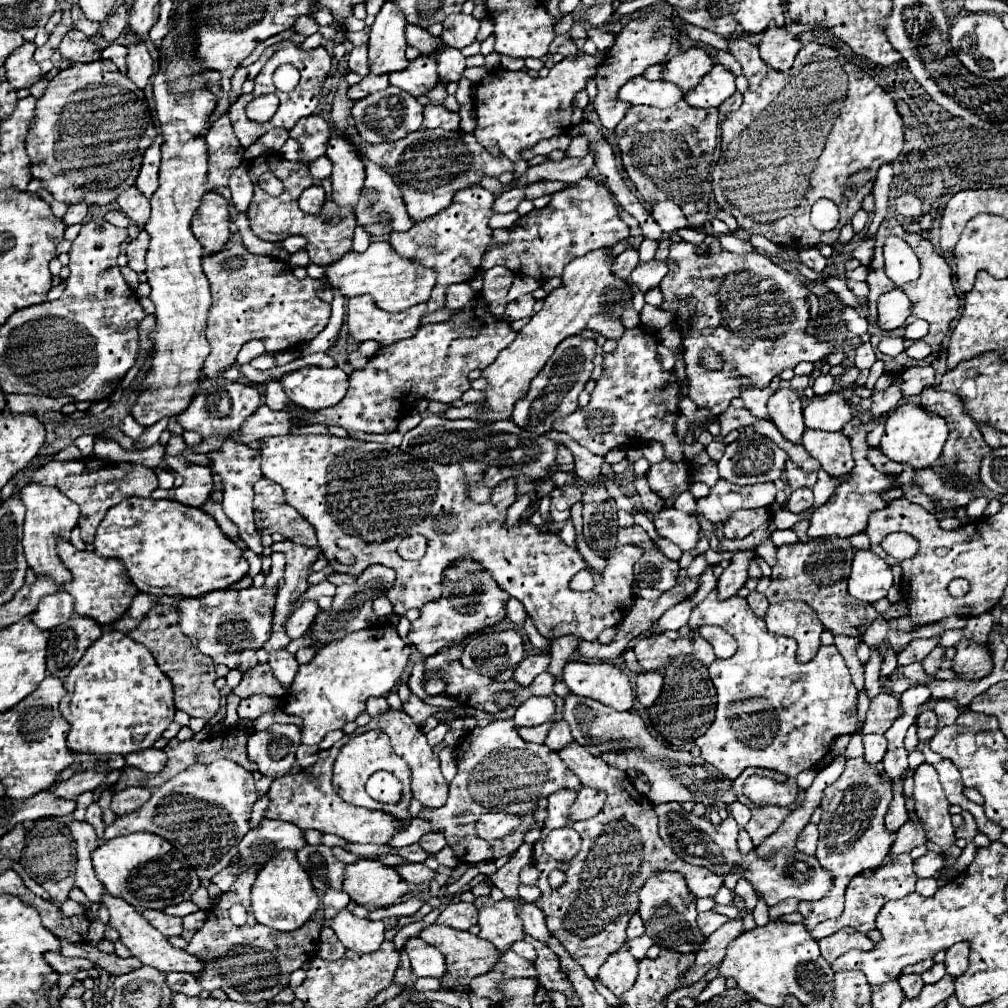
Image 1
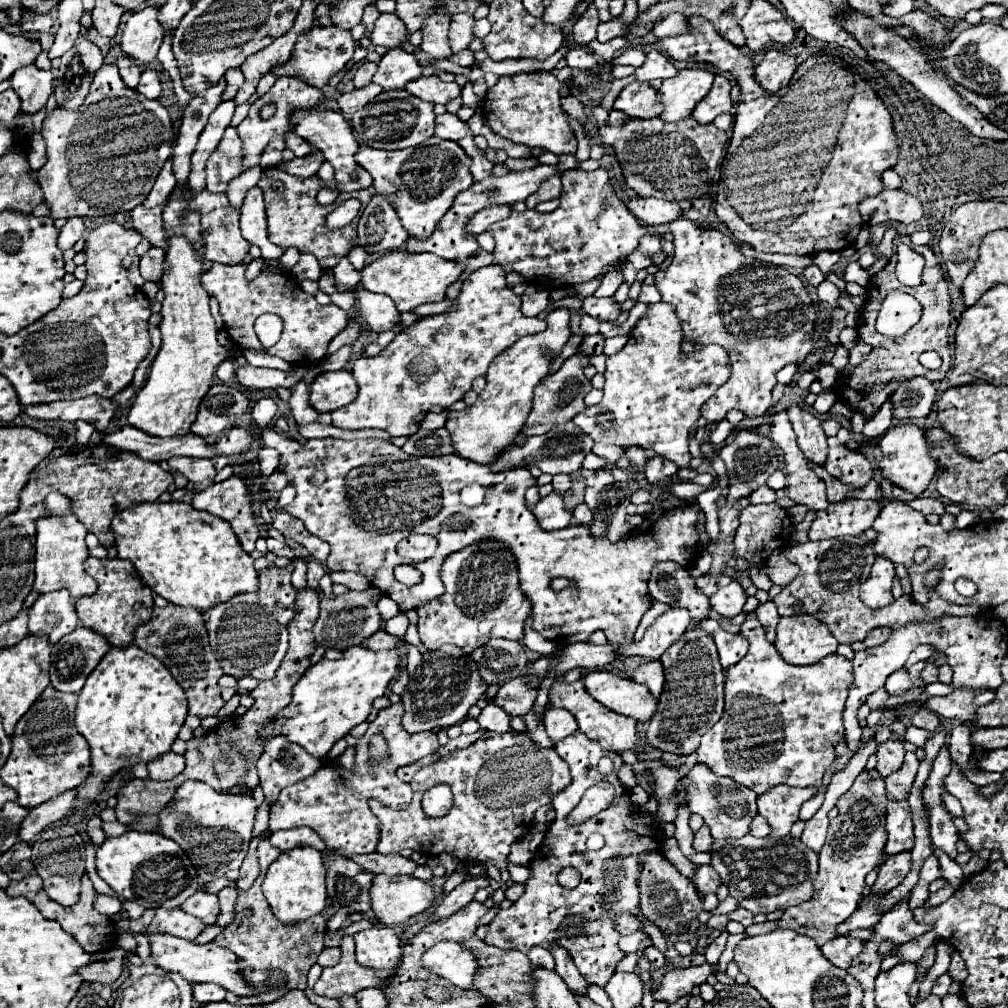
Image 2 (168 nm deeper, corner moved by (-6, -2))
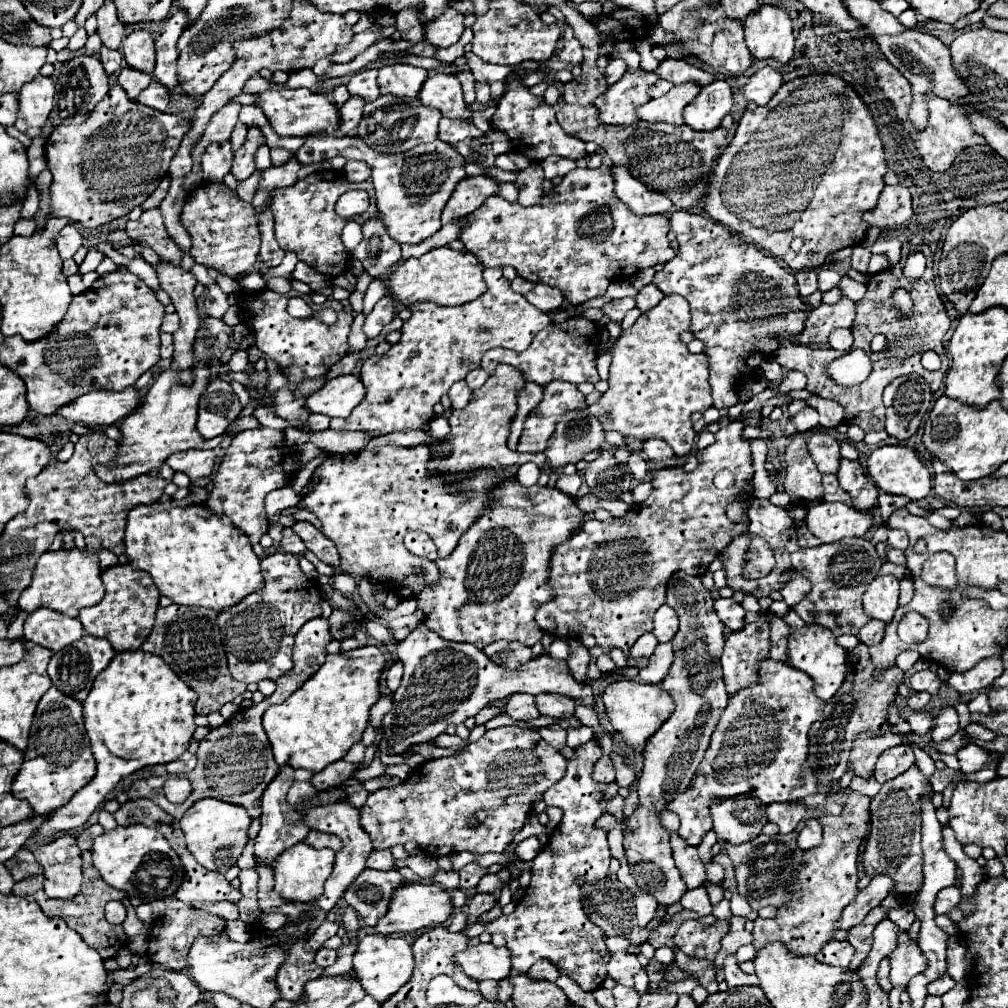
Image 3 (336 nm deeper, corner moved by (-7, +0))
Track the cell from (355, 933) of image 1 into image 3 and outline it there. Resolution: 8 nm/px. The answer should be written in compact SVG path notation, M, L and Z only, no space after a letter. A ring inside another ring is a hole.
M368 934L358 942L358 950L354 954L354 972L366 994L372 996L378 1004L394 996L410 980L412 970L414 970L414 956L410 942L406 938Z

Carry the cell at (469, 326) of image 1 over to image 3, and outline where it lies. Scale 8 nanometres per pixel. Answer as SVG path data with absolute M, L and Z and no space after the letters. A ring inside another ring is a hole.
M486 268L484 270L484 280L488 284L488 292L482 294L480 298L460 304L460 306L438 306L436 302L430 300L420 300L410 304L408 308L412 310L412 318L404 322L402 328L402 338L398 344L390 348L384 356L370 356L364 366L362 366L362 382L368 390L364 402L356 406L356 410L348 418L334 418L330 422L332 430L358 430L366 432L368 436L382 436L398 430L410 430L410 428L422 428L428 424L434 416L434 404L440 402L442 394L450 390L450 386L458 380L464 380L466 374L474 368L480 368L482 356L496 346L508 348L522 352L526 350L534 336L544 330L550 324L550 318L546 312L536 310L522 294L516 294L510 288L510 280L502 276L502 268Z

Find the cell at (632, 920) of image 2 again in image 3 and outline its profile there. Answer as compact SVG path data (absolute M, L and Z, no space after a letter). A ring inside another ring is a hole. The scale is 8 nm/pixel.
M608 874L602 882L582 884L582 908L608 936L626 936L638 924L632 892L618 882L616 874Z

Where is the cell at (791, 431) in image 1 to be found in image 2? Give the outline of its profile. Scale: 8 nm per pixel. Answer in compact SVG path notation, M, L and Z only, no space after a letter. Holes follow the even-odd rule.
M791 404L787 408L787 416L805 458L823 466L823 460L827 458L827 436L823 434L819 418L801 404Z

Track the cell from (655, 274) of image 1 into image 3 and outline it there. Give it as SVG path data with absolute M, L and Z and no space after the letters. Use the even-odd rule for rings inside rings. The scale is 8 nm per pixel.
M648 284L644 286L638 296L636 296L636 306L642 310L642 312L648 312L650 308L654 308L660 300L664 298L664 294L654 286L654 284Z

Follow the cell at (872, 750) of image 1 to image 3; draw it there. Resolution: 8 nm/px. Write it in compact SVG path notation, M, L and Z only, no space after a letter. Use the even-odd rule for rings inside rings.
M908 744L904 746L896 746L892 750L888 750L888 754L880 756L880 762L876 762L876 774L874 778L884 784L892 778L896 778L898 774L904 774L910 766L914 764L914 752Z

